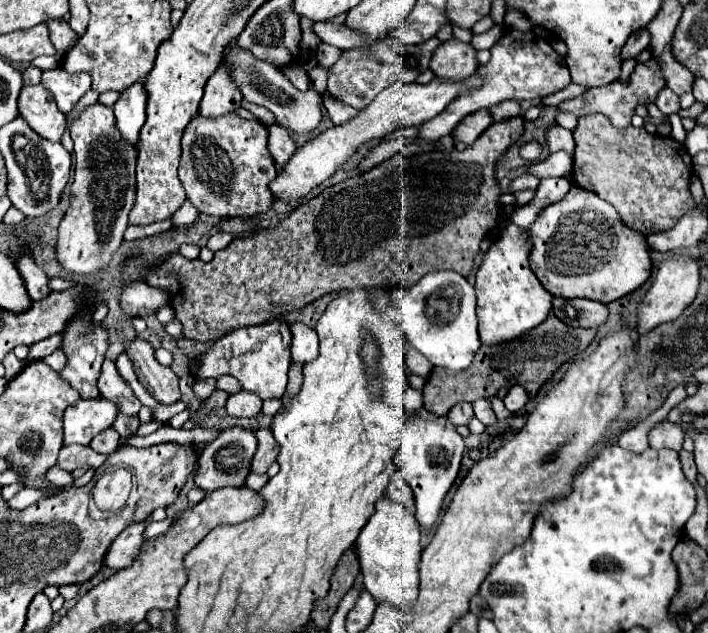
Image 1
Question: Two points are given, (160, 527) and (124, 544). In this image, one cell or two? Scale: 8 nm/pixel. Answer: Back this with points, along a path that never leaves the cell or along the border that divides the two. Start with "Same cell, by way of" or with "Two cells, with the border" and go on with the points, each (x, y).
Two cells, with the border (145, 540), (145, 538), (143, 537), (143, 533), (146, 527), (146, 521)

